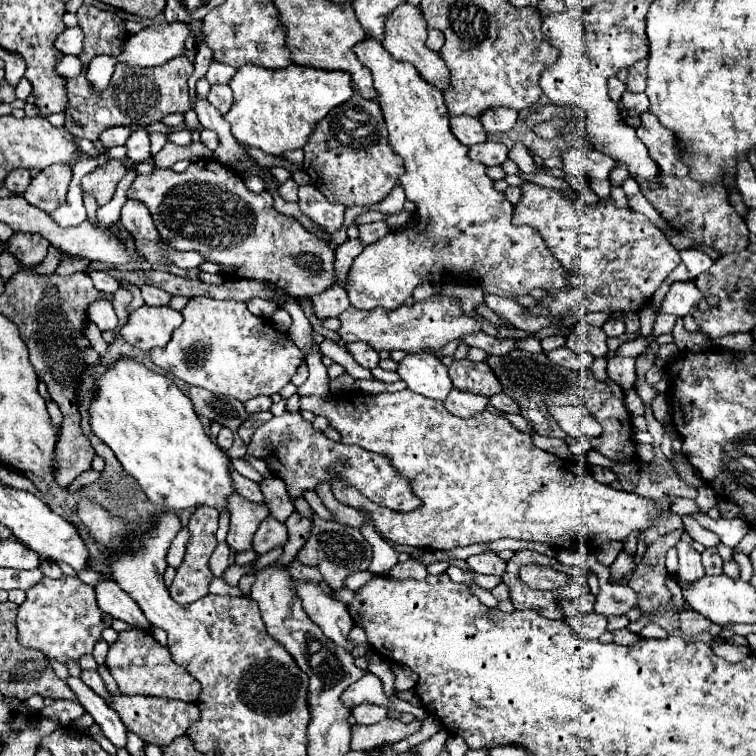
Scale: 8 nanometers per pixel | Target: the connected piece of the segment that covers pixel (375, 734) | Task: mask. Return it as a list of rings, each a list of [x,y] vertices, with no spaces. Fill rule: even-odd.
[[[384,718],[378,724],[354,724],[352,726],[352,742],[350,748],[352,750],[370,750],[374,746],[382,746],[386,742],[400,742],[402,738],[408,738],[410,734],[420,730],[420,722],[414,720],[410,724],[404,722],[396,722],[396,720],[388,720]]]

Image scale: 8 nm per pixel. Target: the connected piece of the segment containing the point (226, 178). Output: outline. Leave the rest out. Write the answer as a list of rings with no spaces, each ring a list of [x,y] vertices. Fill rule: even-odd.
[[[214,158],[196,160],[184,172],[154,170],[150,176],[136,176],[128,190],[128,198],[140,200],[148,206],[154,224],[164,240],[178,250],[194,250],[204,256],[204,260],[214,262],[220,266],[220,274],[228,280],[234,278],[248,278],[248,280],[268,280],[280,284],[288,294],[296,298],[312,298],[330,286],[336,284],[336,270],[334,270],[334,252],[322,242],[316,240],[296,218],[284,216],[276,212],[272,196],[264,190],[262,194],[254,194],[246,188],[244,180],[232,172],[232,168],[218,164]],[[302,252],[312,252],[322,258],[322,274],[308,272],[306,266],[298,264],[296,256]]]

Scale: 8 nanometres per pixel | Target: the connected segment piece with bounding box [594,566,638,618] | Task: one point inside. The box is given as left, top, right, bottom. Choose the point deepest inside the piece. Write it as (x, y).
(612, 600)

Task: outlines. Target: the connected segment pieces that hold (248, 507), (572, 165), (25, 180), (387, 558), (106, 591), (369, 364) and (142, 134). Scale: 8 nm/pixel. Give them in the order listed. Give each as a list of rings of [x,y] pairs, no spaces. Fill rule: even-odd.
[[[240,494],[228,500],[230,506],[230,532],[228,532],[228,546],[234,554],[252,550],[252,538],[258,530],[260,522],[270,514],[262,504],[252,504],[244,500]]]
[[[582,146],[582,148],[570,148],[562,156],[564,160],[564,172],[584,178],[584,180],[608,180],[610,170],[614,168],[614,160],[610,156],[604,156],[602,152]]]
[[[18,168],[18,170],[14,170],[6,180],[4,180],[4,186],[10,190],[10,192],[14,192],[14,194],[24,194],[24,190],[28,188],[28,184],[30,184],[30,172],[28,170],[24,170],[24,168]]]
[[[370,520],[362,526],[360,532],[370,542],[372,552],[374,552],[374,560],[372,560],[370,572],[376,572],[376,574],[388,572],[396,564],[396,550],[374,530],[374,526],[372,526]]]
[[[100,582],[96,586],[96,598],[102,612],[112,614],[114,618],[144,632],[152,628],[138,602],[128,592],[124,592],[116,582]]]
[[[348,344],[346,350],[354,356],[354,360],[356,360],[360,366],[370,368],[370,370],[378,366],[380,356],[378,356],[378,352],[376,352],[372,346],[368,346],[368,344]]]
[[[138,128],[136,132],[132,132],[132,136],[128,138],[126,142],[126,148],[128,148],[128,158],[138,164],[138,162],[144,162],[148,160],[152,154],[150,154],[150,136],[146,130]]]

